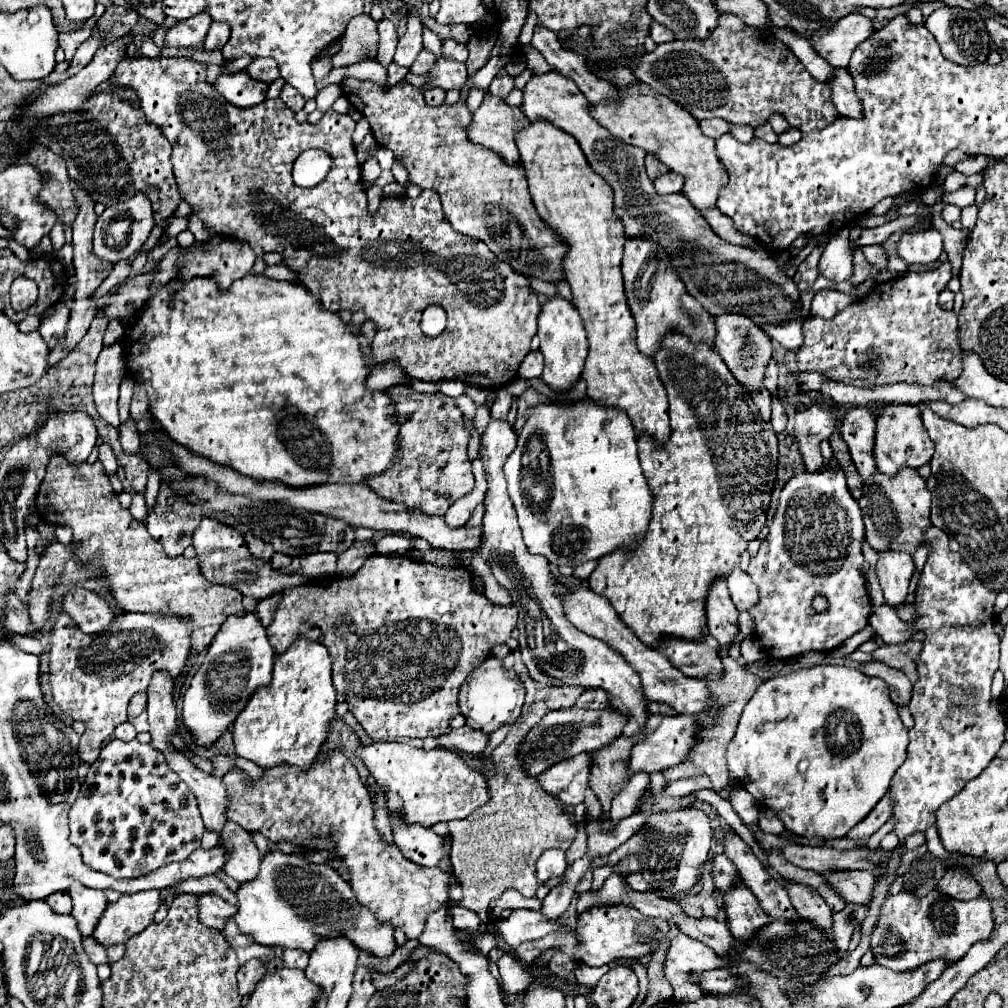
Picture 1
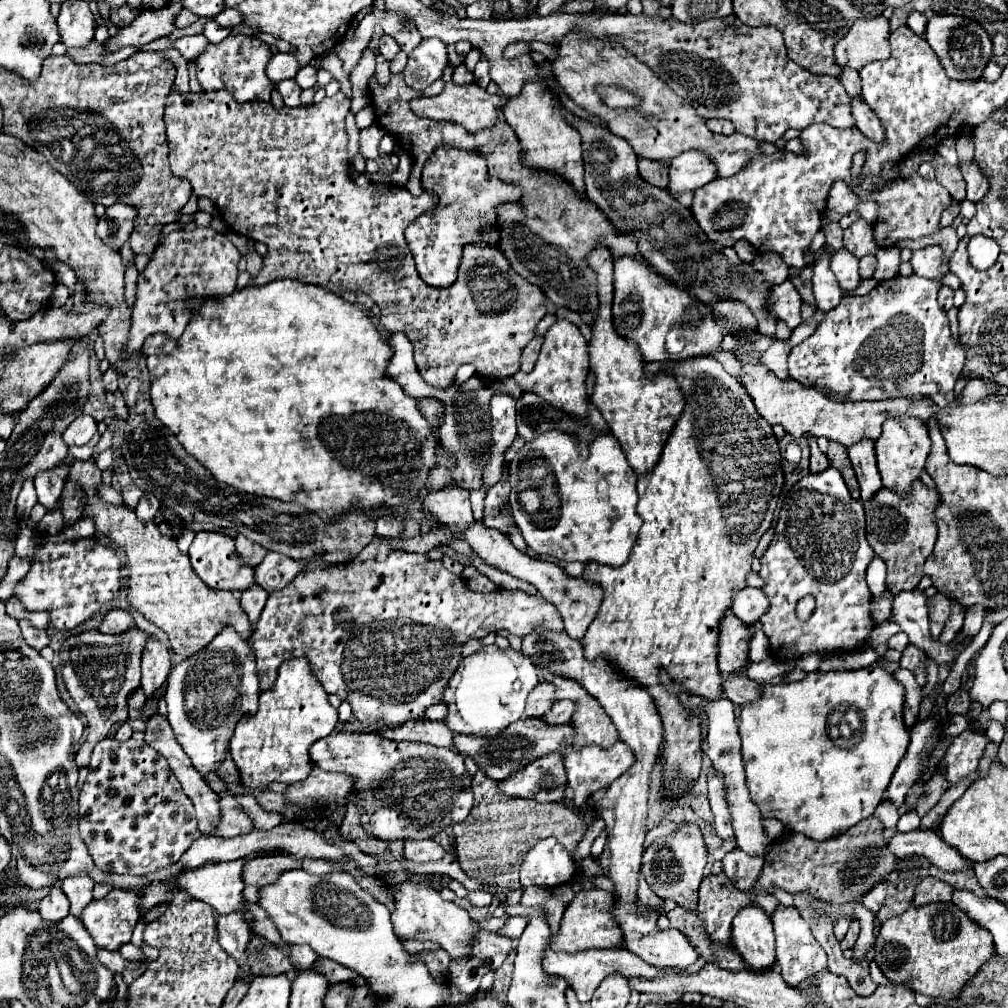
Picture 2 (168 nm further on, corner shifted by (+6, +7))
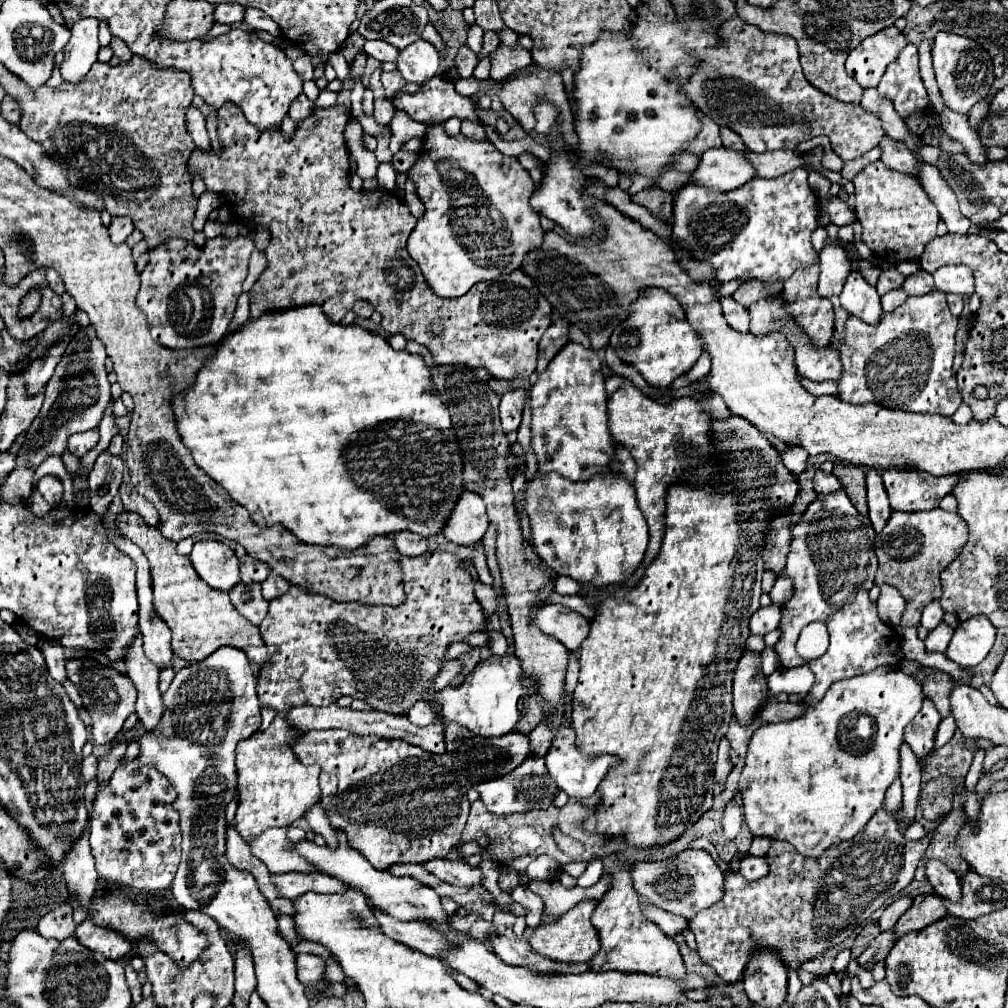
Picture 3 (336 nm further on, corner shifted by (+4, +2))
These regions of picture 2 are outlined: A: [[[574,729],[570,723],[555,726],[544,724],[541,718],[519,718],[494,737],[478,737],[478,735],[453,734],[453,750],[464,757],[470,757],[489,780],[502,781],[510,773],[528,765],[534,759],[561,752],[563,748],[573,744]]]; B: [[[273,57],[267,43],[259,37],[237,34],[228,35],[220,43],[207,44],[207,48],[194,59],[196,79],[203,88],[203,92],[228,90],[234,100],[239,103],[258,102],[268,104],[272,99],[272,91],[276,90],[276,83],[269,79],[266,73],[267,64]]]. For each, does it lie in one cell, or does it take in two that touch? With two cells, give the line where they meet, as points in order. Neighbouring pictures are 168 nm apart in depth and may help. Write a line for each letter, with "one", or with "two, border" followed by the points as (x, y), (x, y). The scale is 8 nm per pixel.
A: one
B: one

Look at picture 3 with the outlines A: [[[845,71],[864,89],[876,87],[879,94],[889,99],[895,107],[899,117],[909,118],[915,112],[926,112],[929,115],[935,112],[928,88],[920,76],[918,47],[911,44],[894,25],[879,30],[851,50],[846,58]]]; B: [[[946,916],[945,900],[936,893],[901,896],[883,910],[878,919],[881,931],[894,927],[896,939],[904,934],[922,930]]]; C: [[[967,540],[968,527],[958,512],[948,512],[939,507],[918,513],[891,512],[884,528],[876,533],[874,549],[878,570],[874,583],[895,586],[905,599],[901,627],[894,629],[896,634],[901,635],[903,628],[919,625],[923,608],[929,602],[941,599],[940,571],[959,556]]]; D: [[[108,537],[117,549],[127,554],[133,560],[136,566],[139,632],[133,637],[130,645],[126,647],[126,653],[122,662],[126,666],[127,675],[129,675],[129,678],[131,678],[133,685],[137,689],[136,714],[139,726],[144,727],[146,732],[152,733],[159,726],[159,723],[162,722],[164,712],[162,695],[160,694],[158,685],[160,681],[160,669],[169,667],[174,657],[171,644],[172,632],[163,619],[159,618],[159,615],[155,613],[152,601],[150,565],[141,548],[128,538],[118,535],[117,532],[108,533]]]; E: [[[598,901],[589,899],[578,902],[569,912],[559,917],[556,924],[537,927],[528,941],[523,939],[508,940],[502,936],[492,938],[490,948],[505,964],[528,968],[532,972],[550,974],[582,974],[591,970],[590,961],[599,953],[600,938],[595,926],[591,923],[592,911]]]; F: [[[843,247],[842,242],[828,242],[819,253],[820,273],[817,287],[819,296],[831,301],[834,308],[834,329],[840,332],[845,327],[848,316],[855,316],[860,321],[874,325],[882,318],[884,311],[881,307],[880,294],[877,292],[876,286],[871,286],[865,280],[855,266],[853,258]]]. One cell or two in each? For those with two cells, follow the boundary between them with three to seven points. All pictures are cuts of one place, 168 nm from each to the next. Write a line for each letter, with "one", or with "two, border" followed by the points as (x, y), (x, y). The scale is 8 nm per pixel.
A: two, border (908, 42), (886, 67), (876, 86)
B: two, border (912, 897), (910, 905), (902, 913), (894, 926)
C: one
D: two, border (139, 631), (141, 634), (141, 646), (145, 656), (159, 669)
E: two, border (528, 941), (527, 943), (536, 952), (546, 957), (568, 962), (589, 961)
F: two, border (856, 267), (848, 273), (838, 296), (840, 305), (850, 315)

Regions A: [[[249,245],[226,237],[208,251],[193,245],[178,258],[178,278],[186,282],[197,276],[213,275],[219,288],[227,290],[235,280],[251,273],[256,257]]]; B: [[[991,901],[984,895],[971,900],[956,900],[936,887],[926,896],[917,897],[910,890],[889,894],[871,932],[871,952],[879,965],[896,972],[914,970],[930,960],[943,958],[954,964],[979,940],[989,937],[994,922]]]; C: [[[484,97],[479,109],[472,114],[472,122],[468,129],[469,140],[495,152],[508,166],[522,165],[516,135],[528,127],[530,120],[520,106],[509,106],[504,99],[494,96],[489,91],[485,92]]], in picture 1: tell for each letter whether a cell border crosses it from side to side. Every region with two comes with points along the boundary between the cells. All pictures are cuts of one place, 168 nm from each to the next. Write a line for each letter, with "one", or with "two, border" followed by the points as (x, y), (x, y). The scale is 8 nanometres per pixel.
A: one
B: one
C: one

